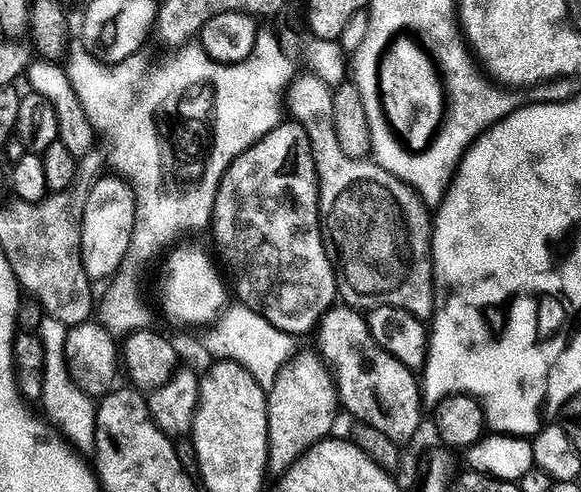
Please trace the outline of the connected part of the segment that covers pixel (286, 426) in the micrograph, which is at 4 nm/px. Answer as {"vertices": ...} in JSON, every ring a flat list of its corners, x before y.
{"vertices":[[304,361,296,369,283,374,269,398,270,407,270,464,271,474,285,475,314,445,331,436,334,416,340,413,338,386,325,361]]}

